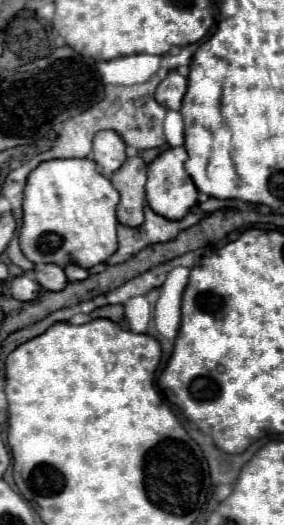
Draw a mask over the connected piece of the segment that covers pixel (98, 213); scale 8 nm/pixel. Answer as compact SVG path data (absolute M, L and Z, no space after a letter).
M88 158L48 160L32 170L24 188L24 218L20 228L20 248L34 264L52 262L60 268L78 264L92 268L106 262L116 250L116 206L118 190L96 170Z

